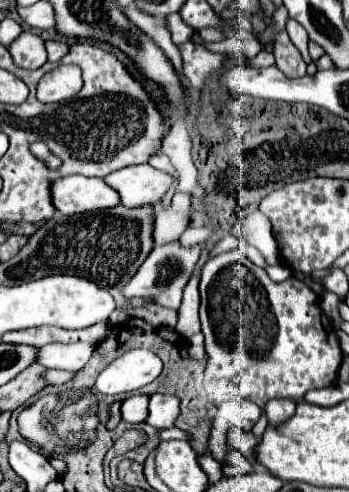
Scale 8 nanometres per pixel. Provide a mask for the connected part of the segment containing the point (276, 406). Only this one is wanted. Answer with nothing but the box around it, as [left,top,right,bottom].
[264,399,296,425]

